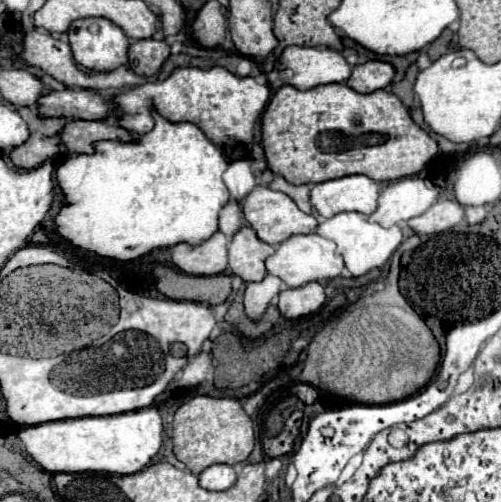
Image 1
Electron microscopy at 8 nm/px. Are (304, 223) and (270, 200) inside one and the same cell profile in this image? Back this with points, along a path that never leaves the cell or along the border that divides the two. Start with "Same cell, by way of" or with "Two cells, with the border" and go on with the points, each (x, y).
Same cell, by way of (287, 215)

